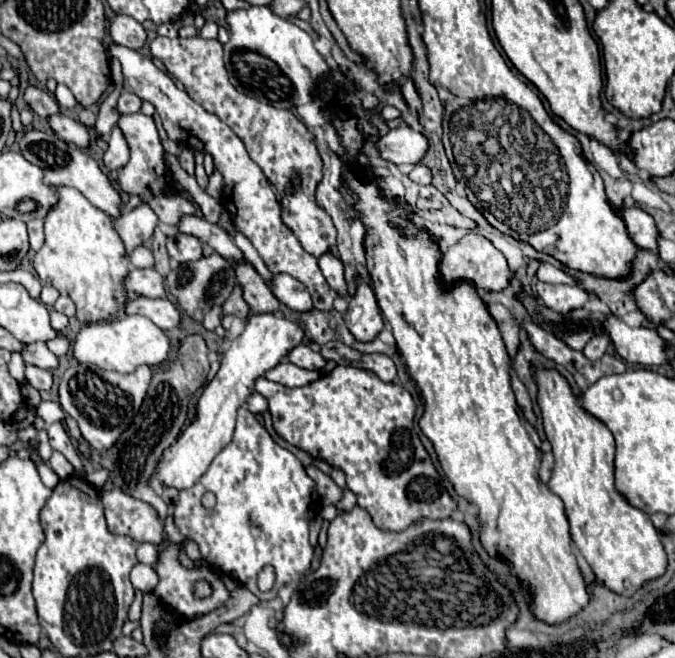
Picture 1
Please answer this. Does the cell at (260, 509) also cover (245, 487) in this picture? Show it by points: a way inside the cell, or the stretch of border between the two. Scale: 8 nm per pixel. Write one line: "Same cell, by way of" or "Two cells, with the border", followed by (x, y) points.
Same cell, by way of (256, 496)

